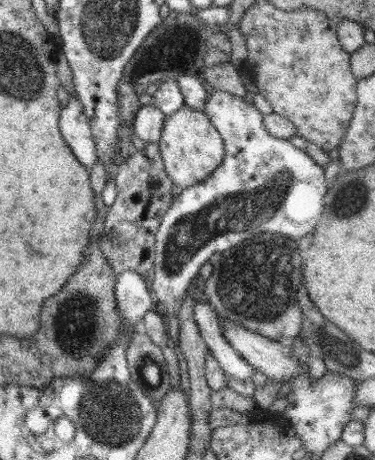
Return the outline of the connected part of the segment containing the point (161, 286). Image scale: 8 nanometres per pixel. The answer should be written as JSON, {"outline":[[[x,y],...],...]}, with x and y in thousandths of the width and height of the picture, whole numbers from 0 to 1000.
{"outline":[[[571,193],[552,207],[552,252],[573,280],[589,291],[600,317],[600,337],[584,363],[544,389],[456,439],[445,463],[435,467],[413,524],[416,561],[411,583],[397,598],[397,622],[419,667],[435,687],[472,685],[509,609],[531,593],[531,583],[571,550],[595,550],[616,537],[648,528],[680,509],[749,509],[797,524],[829,507],[856,476],[864,428],[877,409],[867,389],[861,359],[840,354],[811,328],[776,315],[763,302],[728,298],[701,272],[701,252],[675,228],[667,211],[653,215],[616,207],[592,193]]]}

